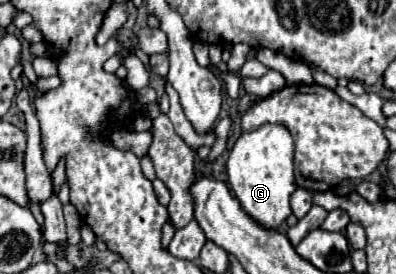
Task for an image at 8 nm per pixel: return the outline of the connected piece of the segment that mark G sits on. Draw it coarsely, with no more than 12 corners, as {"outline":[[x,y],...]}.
{"outline":[[243,132],[227,176],[243,212],[277,230],[291,216],[293,138]]}

